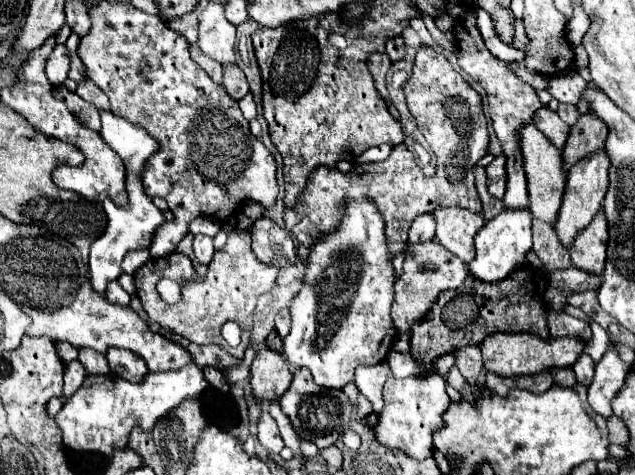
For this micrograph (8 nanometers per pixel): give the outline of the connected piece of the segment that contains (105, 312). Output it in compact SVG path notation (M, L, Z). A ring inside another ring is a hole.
M83 284L81 290L77 292L73 304L69 308L61 308L53 314L45 314L35 308L25 308L25 312L31 316L31 326L29 326L29 336L39 338L39 336L49 336L53 342L69 342L75 348L93 348L97 352L105 352L107 348L123 348L129 350L137 356L141 356L151 372L169 372L169 370L181 370L185 364L191 362L191 356L187 350L183 350L179 344L153 334L147 324L127 306L115 306L109 304L107 298L97 296L89 284Z

